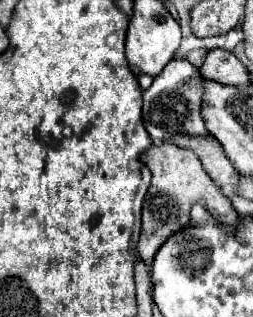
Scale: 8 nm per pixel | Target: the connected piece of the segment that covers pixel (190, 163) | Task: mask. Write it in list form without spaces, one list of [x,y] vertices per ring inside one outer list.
[[[169,142],[151,144],[143,154],[141,162],[147,164],[147,168],[153,174],[149,192],[143,202],[143,226],[141,226],[141,238],[139,238],[139,256],[151,266],[155,252],[161,248],[161,244],[175,232],[179,232],[187,220],[189,220],[189,206],[201,204],[205,206],[215,220],[221,224],[237,224],[237,212],[233,210],[231,202],[223,196],[223,192],[215,186],[215,182],[207,176],[203,170],[199,158],[195,152],[187,148],[179,148]]]

